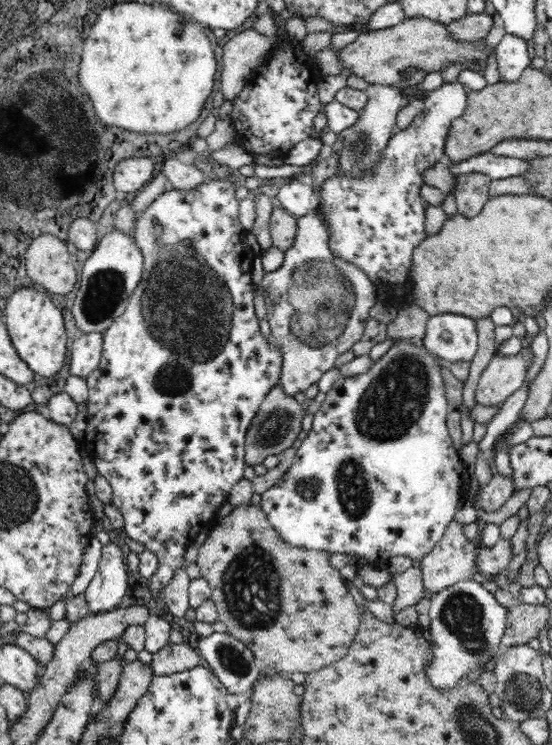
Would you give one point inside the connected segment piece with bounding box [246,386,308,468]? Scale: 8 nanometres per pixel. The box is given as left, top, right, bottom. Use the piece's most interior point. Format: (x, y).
(275, 428)

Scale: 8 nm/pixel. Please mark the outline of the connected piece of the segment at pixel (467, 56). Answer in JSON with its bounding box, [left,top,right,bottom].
[340,18,494,86]

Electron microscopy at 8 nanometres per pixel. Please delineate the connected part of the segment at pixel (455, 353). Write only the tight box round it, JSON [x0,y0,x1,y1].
[420,314,480,362]

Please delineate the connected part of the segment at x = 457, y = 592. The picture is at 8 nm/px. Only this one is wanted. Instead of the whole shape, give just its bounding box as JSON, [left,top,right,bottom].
[426,582,508,688]

